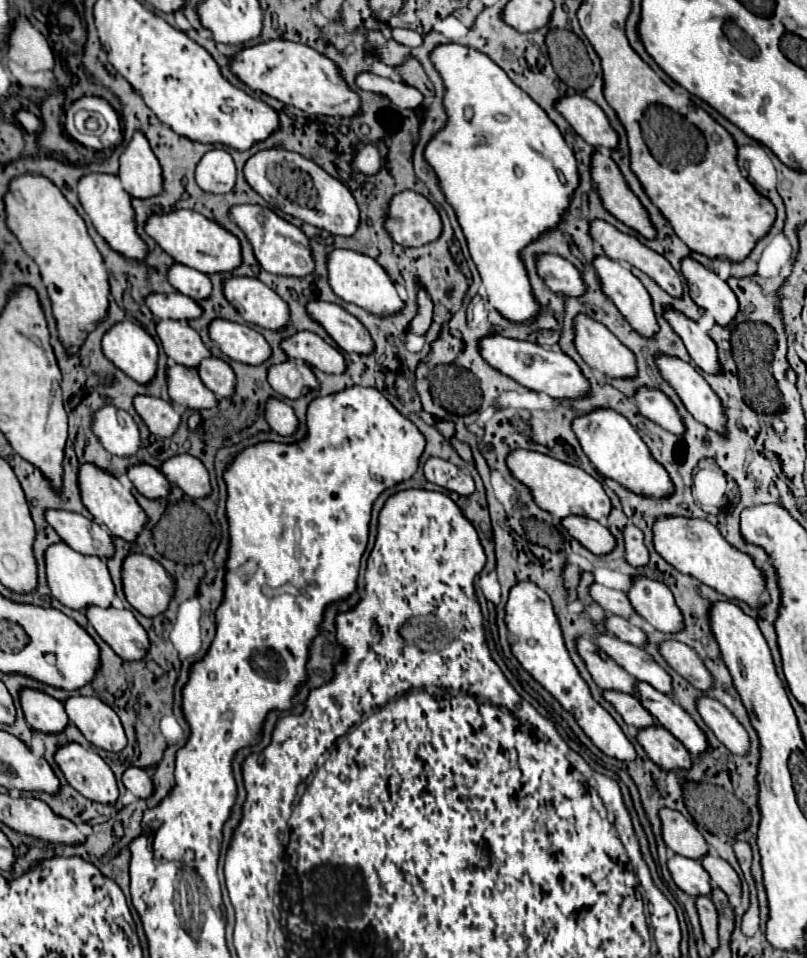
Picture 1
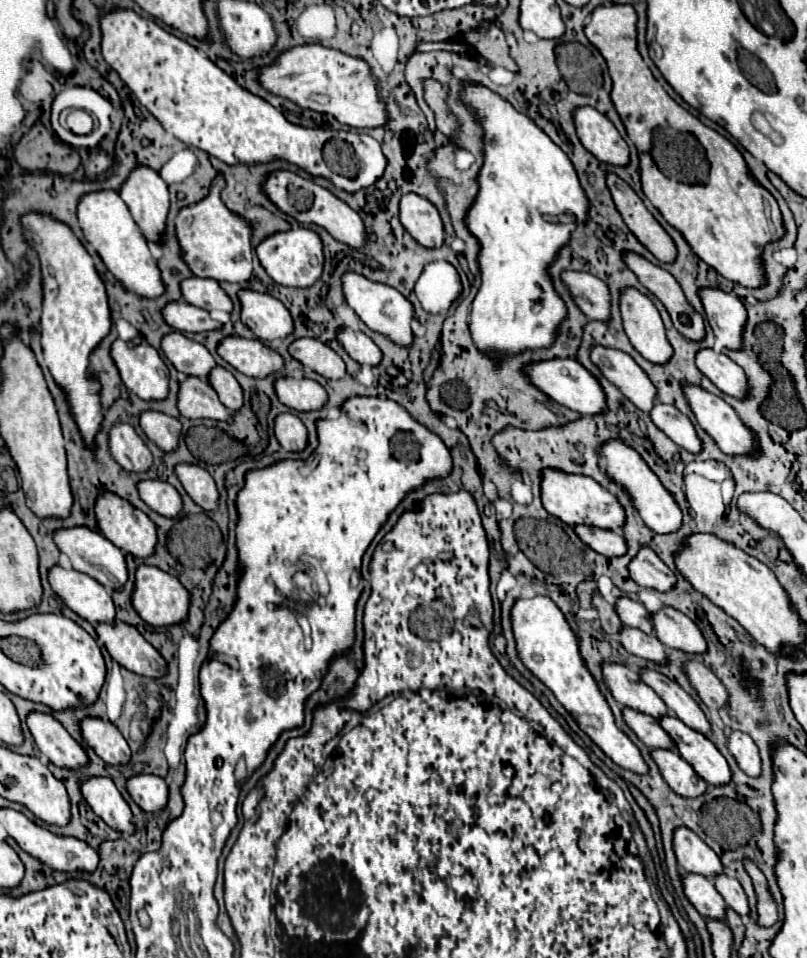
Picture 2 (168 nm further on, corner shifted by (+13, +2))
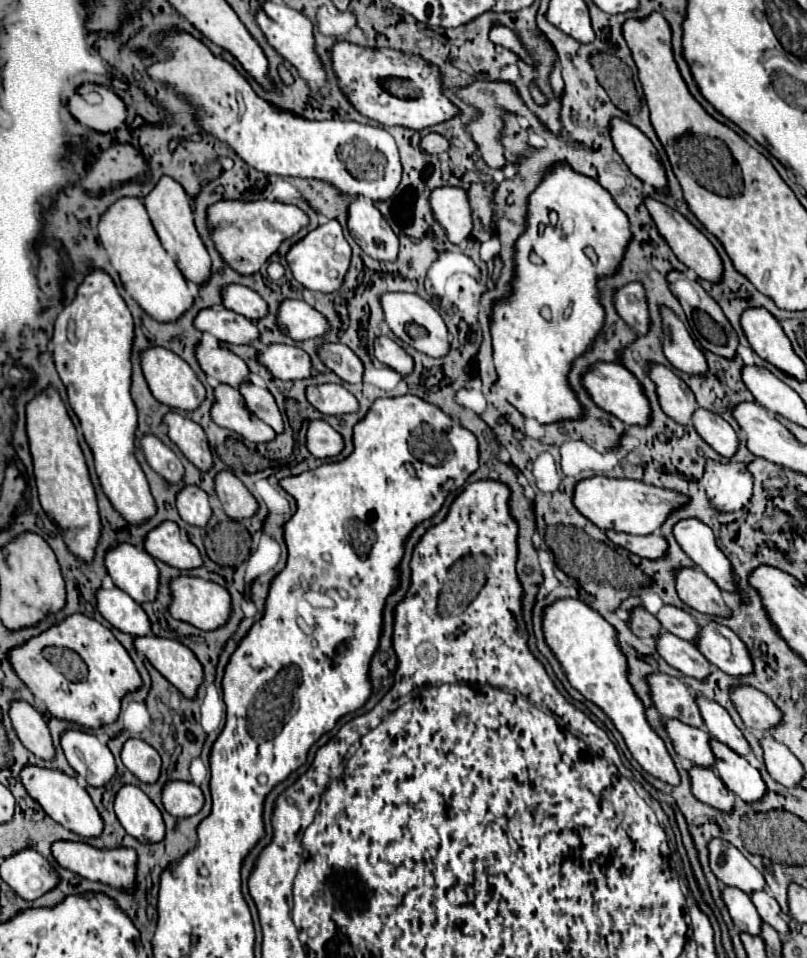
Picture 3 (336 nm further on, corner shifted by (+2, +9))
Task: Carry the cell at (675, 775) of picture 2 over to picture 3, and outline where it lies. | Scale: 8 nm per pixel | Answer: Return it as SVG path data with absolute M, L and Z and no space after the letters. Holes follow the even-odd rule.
M693 766L689 770L691 774L691 784L693 784L693 794L697 800L705 802L707 806L713 806L715 810L723 814L731 814L735 806L735 796L727 786L723 784L721 778L715 776L713 770Z

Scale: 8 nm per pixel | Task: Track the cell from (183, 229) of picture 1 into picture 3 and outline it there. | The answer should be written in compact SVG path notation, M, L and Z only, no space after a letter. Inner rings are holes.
M221 200L209 206L207 220L219 254L239 274L259 272L261 264L265 264L267 258L273 252L277 252L277 248L287 238L293 238L303 226L309 224L309 216L301 208L271 200L257 200L257 202Z

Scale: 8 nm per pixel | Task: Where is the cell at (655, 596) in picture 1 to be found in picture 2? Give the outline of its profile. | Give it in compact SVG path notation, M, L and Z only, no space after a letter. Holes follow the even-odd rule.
M666 605L650 613L650 619L656 637L666 647L676 647L686 653L702 653L706 649L706 641L700 629L684 613Z

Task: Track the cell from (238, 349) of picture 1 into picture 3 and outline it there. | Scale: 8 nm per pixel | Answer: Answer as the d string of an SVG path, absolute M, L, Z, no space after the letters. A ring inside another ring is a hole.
M271 344L259 350L259 362L279 380L303 380L313 374L311 358L299 346Z

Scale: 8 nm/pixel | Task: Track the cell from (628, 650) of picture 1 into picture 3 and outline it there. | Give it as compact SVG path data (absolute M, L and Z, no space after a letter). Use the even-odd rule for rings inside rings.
M703 696L697 698L697 704L701 708L701 716L705 720L705 726L715 740L729 746L739 756L747 756L751 752L749 742L745 740L743 732L733 724L733 720L731 720L731 716L727 714L725 708L721 708L717 702L711 702Z

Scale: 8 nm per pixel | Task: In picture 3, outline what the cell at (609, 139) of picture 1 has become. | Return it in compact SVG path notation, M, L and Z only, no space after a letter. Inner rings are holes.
M613 118L611 120L611 138L615 150L621 154L629 170L645 184L649 184L657 192L667 192L667 176L665 168L659 162L657 150L653 142L633 124Z

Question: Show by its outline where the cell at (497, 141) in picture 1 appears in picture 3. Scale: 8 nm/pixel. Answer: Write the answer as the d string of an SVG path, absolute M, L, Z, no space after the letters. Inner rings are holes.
M557 164L553 170L547 172L547 176L543 178L543 182L537 186L537 190L529 196L529 212L527 212L527 230L525 234L517 240L515 244L515 278L513 278L513 294L511 298L507 300L499 300L495 304L495 310L493 310L493 324L491 324L491 336L493 336L493 358L495 358L495 370L497 370L497 376L499 376L499 384L505 392L505 398L507 402L511 402L525 418L535 418L537 422L541 424L553 424L553 422L565 422L565 420L579 420L583 418L585 410L583 410L583 404L579 402L577 394L571 390L569 386L569 372L573 368L573 360L583 356L587 350L593 348L595 344L595 338L597 334L603 330L603 322L605 322L605 308L599 300L599 288L597 288L597 282L605 276L615 276L617 268L619 268L619 262L623 260L623 254L631 242L633 234L631 234L631 226L629 226L629 218L627 214L615 204L615 200L611 198L611 194L601 188L593 178L589 176L583 176L583 174L577 174L575 170L571 170L567 164ZM549 212L555 212L559 216L559 222L555 226L551 226L551 220L549 220ZM543 306L549 306L551 308L551 322L547 322L541 314L539 314L539 308Z

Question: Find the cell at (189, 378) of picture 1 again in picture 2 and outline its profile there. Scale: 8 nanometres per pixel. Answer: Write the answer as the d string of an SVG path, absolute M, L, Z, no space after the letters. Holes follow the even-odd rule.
M186 377L178 383L180 415L188 419L230 419L230 411L220 403L216 391L200 377Z

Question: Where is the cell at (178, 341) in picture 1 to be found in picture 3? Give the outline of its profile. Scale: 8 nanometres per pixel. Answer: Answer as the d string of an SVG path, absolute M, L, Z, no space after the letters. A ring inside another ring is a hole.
M201 344L197 348L197 360L203 372L211 378L217 378L221 384L239 388L245 382L251 382L251 372L247 364L227 348L211 348Z

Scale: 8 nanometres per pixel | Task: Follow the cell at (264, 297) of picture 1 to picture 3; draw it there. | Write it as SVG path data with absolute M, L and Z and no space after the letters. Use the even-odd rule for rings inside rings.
M285 300L281 306L279 306L279 318L277 318L281 330L287 330L287 336L293 338L295 342L305 342L305 340L311 340L311 338L321 338L329 332L329 320L317 312L313 306L309 306L307 302L303 300Z

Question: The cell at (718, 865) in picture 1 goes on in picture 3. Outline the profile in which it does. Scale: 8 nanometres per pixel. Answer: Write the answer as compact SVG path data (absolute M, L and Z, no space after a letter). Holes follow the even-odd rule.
M767 890L753 892L751 900L757 906L757 912L761 914L761 918L763 918L765 924L773 926L781 934L789 934L789 924L787 924L787 920L781 918L781 908L779 908L777 900Z

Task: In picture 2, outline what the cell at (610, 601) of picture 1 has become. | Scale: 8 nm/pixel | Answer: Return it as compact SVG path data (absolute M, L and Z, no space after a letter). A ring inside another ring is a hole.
M618 597L614 603L614 611L624 625L638 627L648 635L654 633L652 623L650 623L650 613L638 601L632 601L630 597Z

